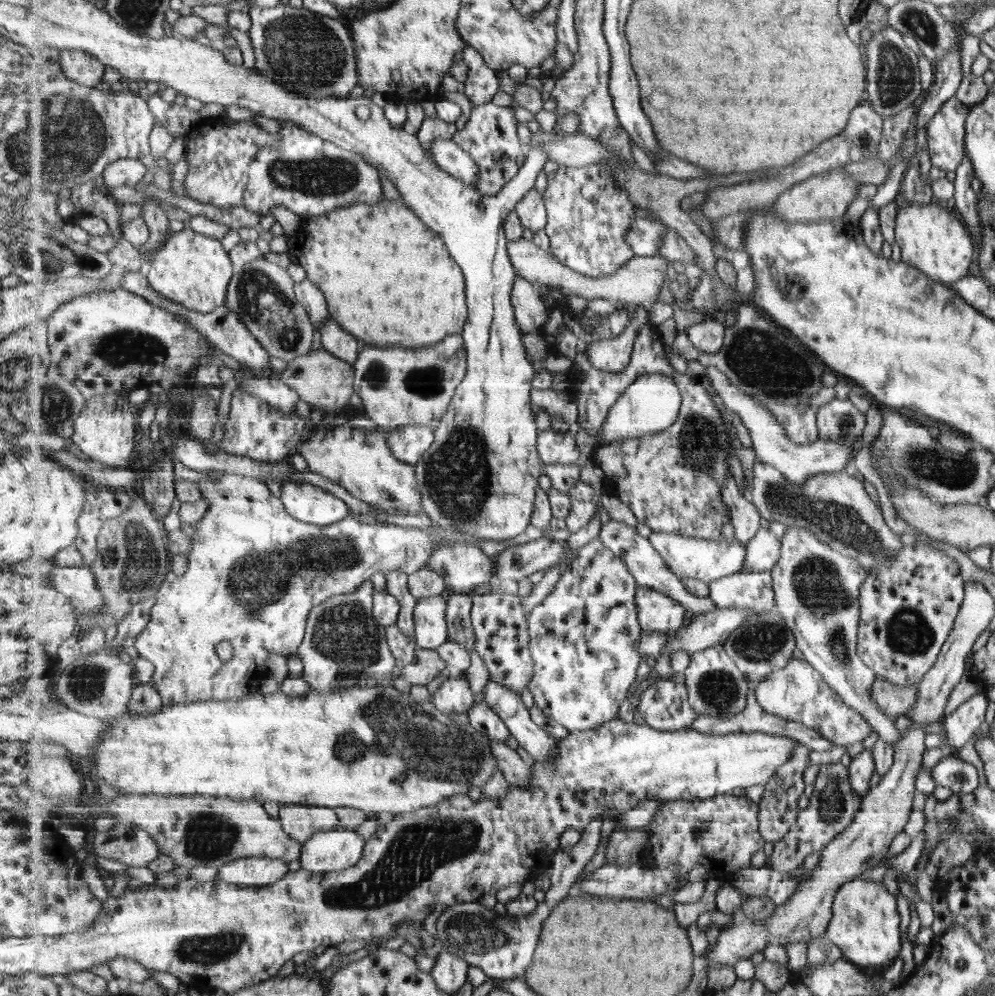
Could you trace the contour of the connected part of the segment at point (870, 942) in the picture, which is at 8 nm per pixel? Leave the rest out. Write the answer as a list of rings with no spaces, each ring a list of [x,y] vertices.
[[[867,879],[843,884],[832,906],[832,919],[824,936],[836,944],[846,960],[860,966],[885,966],[899,948],[899,914],[895,910],[895,898],[879,884]]]

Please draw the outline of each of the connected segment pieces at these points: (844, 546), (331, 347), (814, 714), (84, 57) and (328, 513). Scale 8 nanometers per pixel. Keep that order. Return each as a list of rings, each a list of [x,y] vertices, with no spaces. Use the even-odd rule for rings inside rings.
[[[758,461],[753,470],[750,500],[767,521],[779,521],[787,527],[807,527],[831,549],[858,560],[868,569],[885,562],[901,549],[900,536],[887,528],[878,504],[867,494],[863,481],[848,476],[847,472],[819,473],[801,485],[791,484],[781,470]]]
[[[333,317],[327,319],[325,326],[318,334],[318,344],[337,358],[342,358],[350,362],[353,366],[358,361],[358,354],[362,347],[362,342],[357,342],[357,338],[349,332],[345,332]]]
[[[792,660],[785,668],[768,674],[755,688],[755,696],[765,712],[815,729],[835,746],[849,748],[873,732],[871,723],[851,708],[834,687],[827,684],[821,672],[806,660]]]
[[[65,50],[56,52],[63,73],[71,80],[85,86],[94,87],[103,80],[104,64],[94,55],[84,50]]]
[[[289,482],[282,486],[280,497],[286,509],[306,523],[329,527],[350,514],[345,500],[309,483]]]

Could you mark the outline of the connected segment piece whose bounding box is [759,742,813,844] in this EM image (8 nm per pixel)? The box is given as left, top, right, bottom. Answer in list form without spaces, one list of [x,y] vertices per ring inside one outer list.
[[[797,742],[791,760],[779,768],[779,771],[773,775],[771,781],[766,785],[765,797],[759,802],[759,830],[767,842],[777,844],[782,838],[786,837],[787,833],[791,832],[791,828],[798,822],[800,811],[797,802],[799,802],[801,796],[804,796],[805,782],[803,782],[803,774],[805,774],[807,766],[809,766],[810,750],[813,751],[807,745]]]

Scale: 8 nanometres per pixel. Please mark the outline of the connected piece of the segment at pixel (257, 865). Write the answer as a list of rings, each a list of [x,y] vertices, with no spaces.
[[[243,857],[218,869],[218,879],[247,888],[263,888],[283,880],[288,862],[273,857]]]

